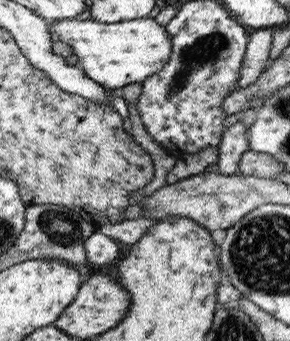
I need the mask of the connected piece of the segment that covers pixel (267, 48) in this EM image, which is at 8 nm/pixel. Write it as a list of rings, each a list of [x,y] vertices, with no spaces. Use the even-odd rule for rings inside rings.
[[[269,27],[257,29],[254,34],[251,34],[247,58],[244,58],[242,62],[242,70],[239,71],[239,82],[237,82],[236,88],[232,92],[251,86],[266,70],[268,60],[270,59],[273,34]]]

